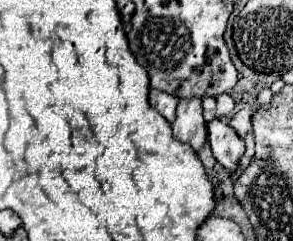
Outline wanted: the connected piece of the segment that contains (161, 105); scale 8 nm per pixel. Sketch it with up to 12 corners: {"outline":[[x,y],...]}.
{"outline":[[150,91],[150,105],[174,123],[178,99],[174,95]]}

